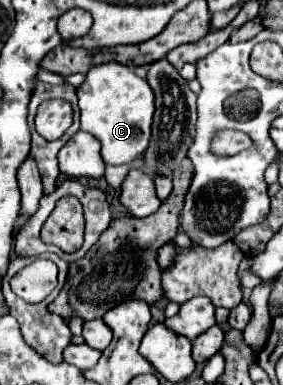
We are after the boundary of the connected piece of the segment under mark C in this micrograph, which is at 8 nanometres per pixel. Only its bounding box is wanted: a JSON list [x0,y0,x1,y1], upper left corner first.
[77,63,153,165]

